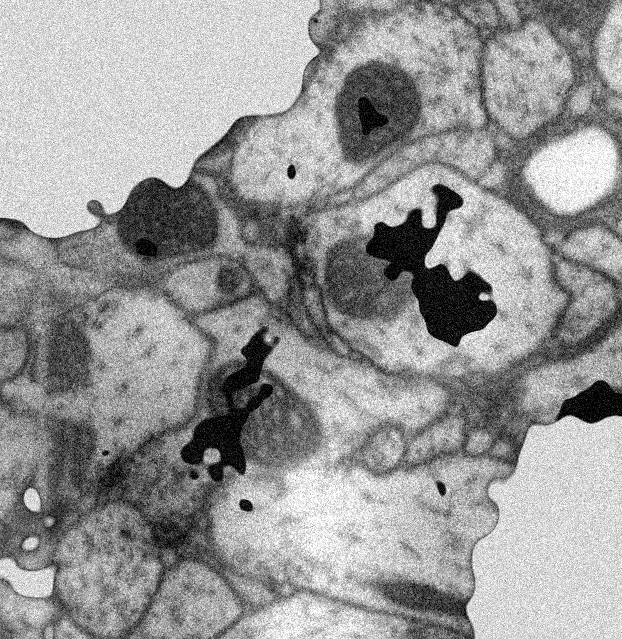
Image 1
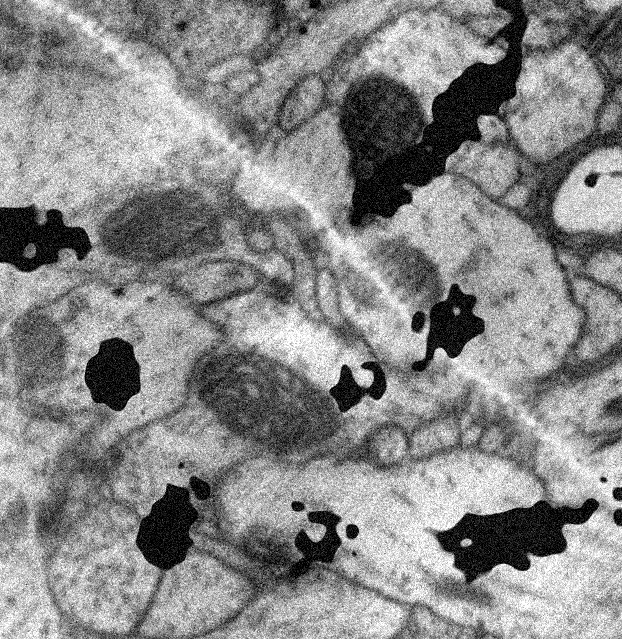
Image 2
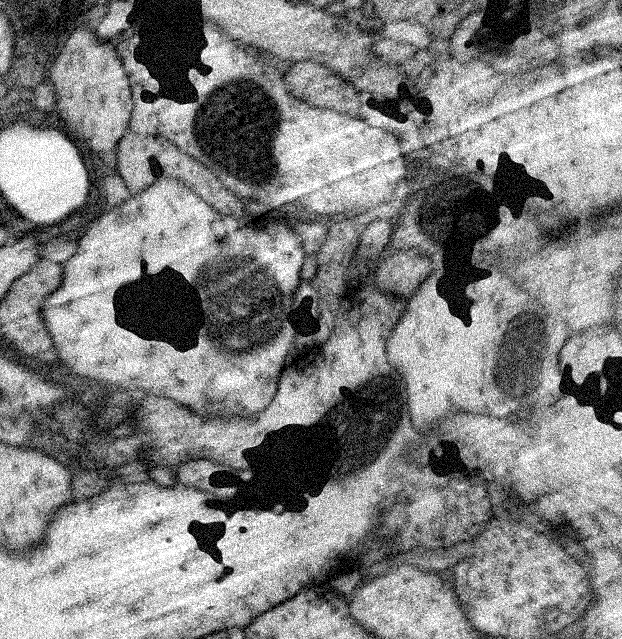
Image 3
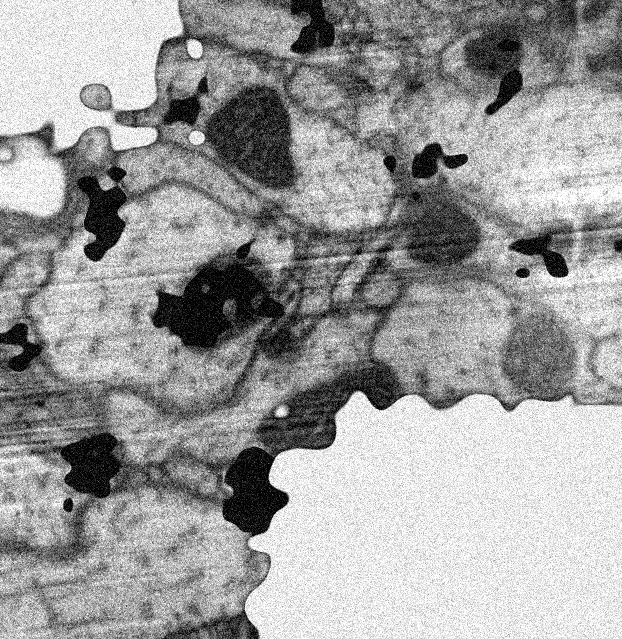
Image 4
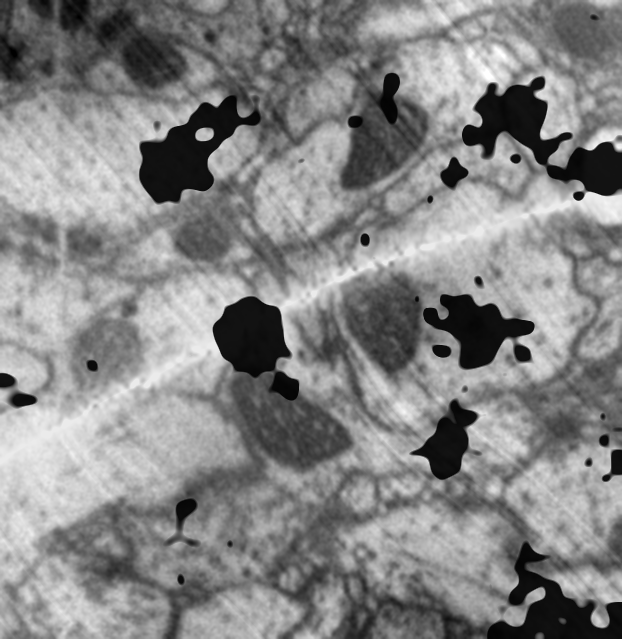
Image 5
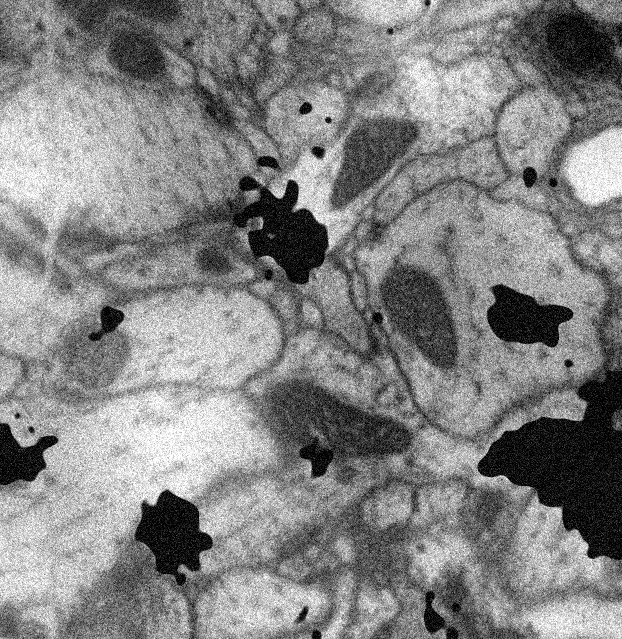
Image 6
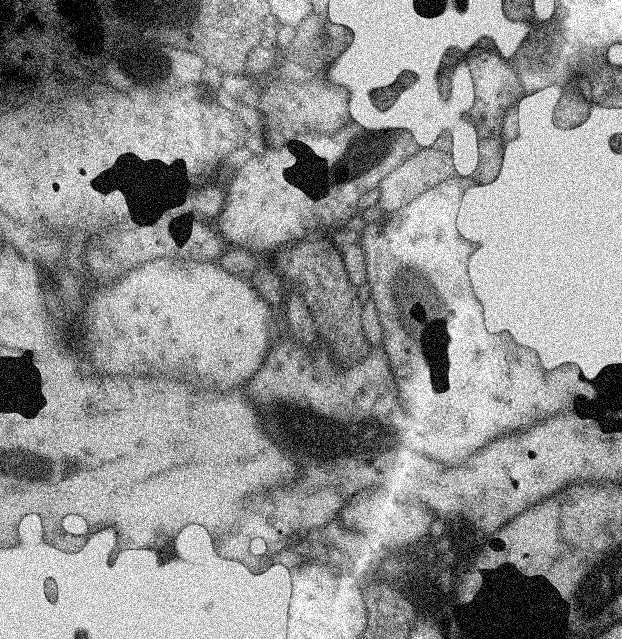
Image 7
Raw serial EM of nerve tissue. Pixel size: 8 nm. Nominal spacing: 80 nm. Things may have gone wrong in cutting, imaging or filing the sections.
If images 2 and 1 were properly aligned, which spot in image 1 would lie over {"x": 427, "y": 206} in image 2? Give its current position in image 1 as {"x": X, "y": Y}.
{"x": 410, "y": 202}

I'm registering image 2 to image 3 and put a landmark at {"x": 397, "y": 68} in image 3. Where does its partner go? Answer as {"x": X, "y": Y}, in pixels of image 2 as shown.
{"x": 249, "y": 104}

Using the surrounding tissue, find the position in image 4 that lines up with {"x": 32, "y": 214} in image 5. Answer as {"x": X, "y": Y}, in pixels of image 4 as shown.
{"x": 607, "y": 212}

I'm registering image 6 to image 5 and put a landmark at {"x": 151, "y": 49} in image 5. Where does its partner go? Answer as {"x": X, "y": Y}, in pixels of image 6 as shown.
{"x": 130, "y": 32}

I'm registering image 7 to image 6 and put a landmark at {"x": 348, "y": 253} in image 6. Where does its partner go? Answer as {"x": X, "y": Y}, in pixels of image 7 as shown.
{"x": 340, "y": 230}

